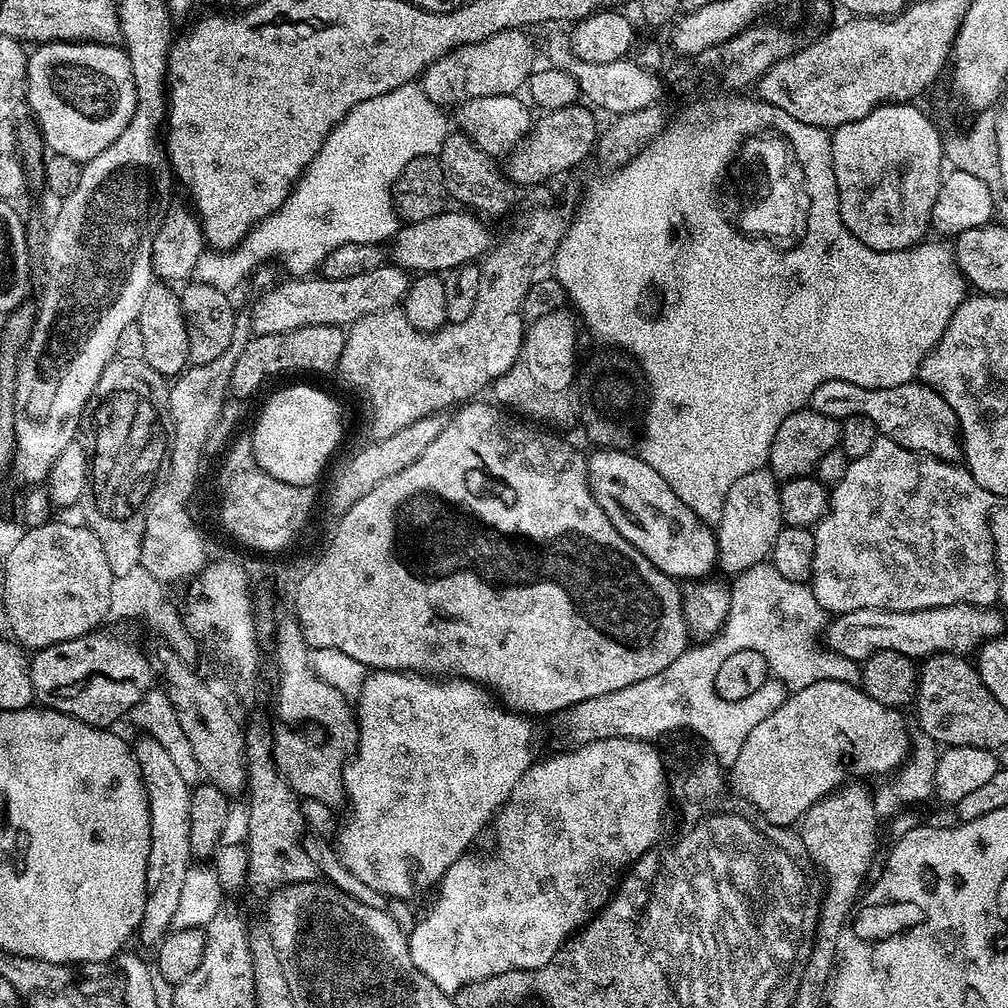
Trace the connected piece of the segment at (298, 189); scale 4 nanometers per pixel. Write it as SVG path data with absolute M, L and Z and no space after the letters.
M413 82L398 86L398 90L390 90L390 94L378 94L378 98L370 98L366 102L362 102L358 106L354 106L354 110L350 110L350 114L346 114L346 118L342 118L342 122L338 122L338 126L334 126L334 130L324 140L322 150L318 150L318 154L310 162L310 166L300 176L299 180L292 185L292 192L286 198L286 202L282 202L282 206L274 214L270 214L260 223L255 224L248 232L248 237L242 241L236 248L231 249L227 254L217 254L212 250L205 250L198 258L198 266L194 273L194 280L197 284L209 284L218 290L229 294L235 293L235 288L243 282L244 279L251 277L253 273L261 267L263 260L272 260L277 256L282 260L286 267L289 268L291 275L296 278L308 278L313 275L312 272L323 265L326 254L330 254L332 250L338 250L338 246L346 246L350 242L366 242L367 244L383 245L385 242L391 241L396 235L398 229L398 215L396 208L392 204L392 187L398 178L398 174L402 174L402 170L406 170L406 162L414 162L414 158L419 156L436 156L440 147L450 133L448 120L444 117L445 109L439 104L430 102L430 98L424 93L423 87L419 83Z

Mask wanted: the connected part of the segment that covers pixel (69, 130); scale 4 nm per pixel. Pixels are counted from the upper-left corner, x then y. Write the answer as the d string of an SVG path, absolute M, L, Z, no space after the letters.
M51 40L48 44L35 45L28 52L26 108L32 111L31 119L40 129L40 139L49 153L66 154L66 158L81 162L102 154L102 150L106 150L106 146L110 146L110 142L118 139L126 126L130 126L130 118L134 118L134 74L130 70L127 51L114 44L78 40Z

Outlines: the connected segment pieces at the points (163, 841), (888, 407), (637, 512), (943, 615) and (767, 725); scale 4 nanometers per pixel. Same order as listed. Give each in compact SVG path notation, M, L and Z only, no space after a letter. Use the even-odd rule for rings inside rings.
M141 735L140 741L135 741L136 765L140 771L140 777L144 783L144 789L148 795L150 806L150 858L146 862L146 910L142 914L142 922L138 929L138 940L144 944L159 945L160 941L168 935L172 928L174 910L178 910L178 902L182 902L182 881L185 880L189 868L194 863L194 857L190 850L190 798L192 788L182 778L182 774L174 767L174 761L162 746L152 736Z
M827 380L816 388L811 407L824 412L826 418L845 420L851 416L865 416L874 422L877 433L883 439L898 442L911 452L930 454L939 460L959 461L962 456L960 424L954 410L942 394L938 394L929 384L913 382L889 388L863 388L845 380Z
M600 448L587 457L592 496L610 518L614 530L637 548L662 574L680 582L695 582L717 567L716 533L666 486L666 478L635 451Z
M955 604L913 612L867 608L833 615L827 621L822 636L828 639L827 651L857 662L868 660L876 651L886 650L898 651L911 658L937 656L940 652L963 656L975 653L987 640L1005 635L1003 615L1005 613L995 607L979 608L973 604Z
M822 681L793 691L785 695L782 706L778 706L770 718L762 718L762 722L746 734L746 742L742 742L742 750L738 750L730 766L731 791L750 802L753 809L771 824L795 825L810 806L817 804L829 792L844 787L846 782L864 778L860 776L887 777L909 759L910 735L899 715L901 713L897 709L876 702L855 684Z

